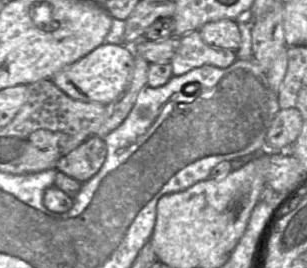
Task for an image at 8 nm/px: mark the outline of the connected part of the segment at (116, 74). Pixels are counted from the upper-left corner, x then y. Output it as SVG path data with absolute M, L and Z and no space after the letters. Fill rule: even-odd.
M103 43L74 64L56 73L51 77L51 81L73 99L107 105L124 91L133 66L132 46Z

